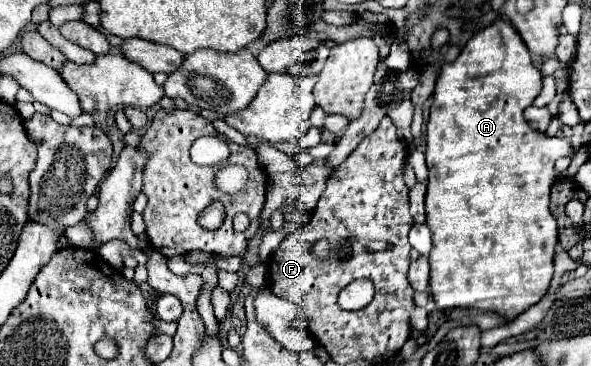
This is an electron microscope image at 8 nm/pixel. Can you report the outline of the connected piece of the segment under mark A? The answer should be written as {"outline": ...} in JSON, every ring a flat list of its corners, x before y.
{"outline":[[496,19,490,27,476,33,470,43,462,49,458,59,454,63,446,63,442,67,442,73,436,81,434,89,434,103,430,111,430,121,426,127,426,163,428,163,428,191,426,191,426,225,432,233,432,251,430,251,430,293,436,301,436,307,440,311,450,309,482,309,482,311,494,311,504,321,514,321,520,313,536,305,550,287,552,275,554,275,554,251,558,245,558,223,548,207,550,203,550,189,556,181,554,161,558,157,574,157,574,147,566,137,548,137,544,133,532,131,528,121,524,119,524,109,532,105,536,95,542,89,542,75,534,67,528,49,524,47,524,41,516,33,516,29,510,27,508,21]]}

